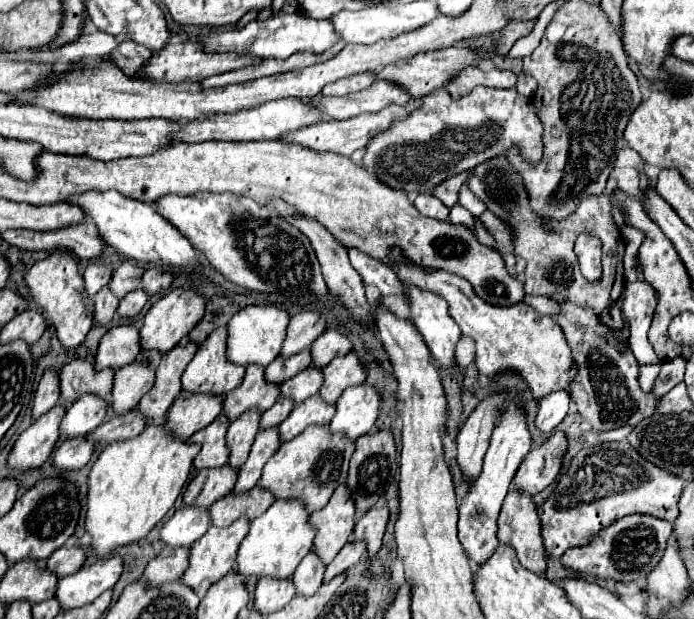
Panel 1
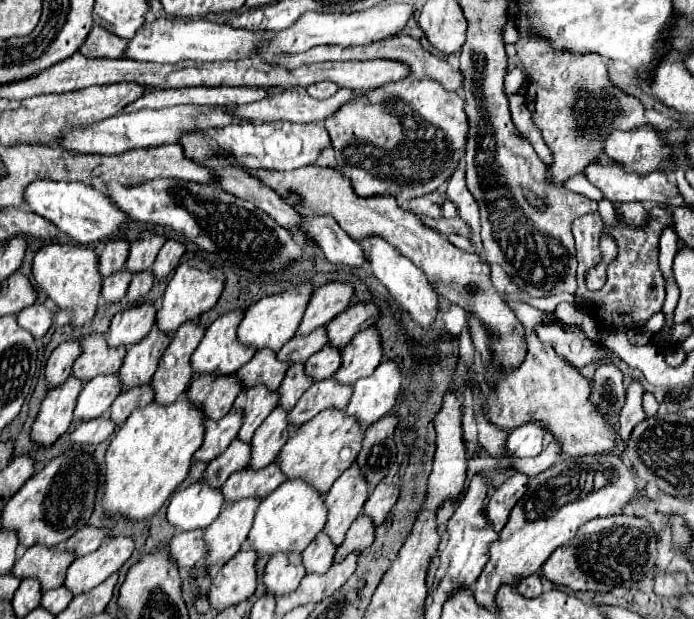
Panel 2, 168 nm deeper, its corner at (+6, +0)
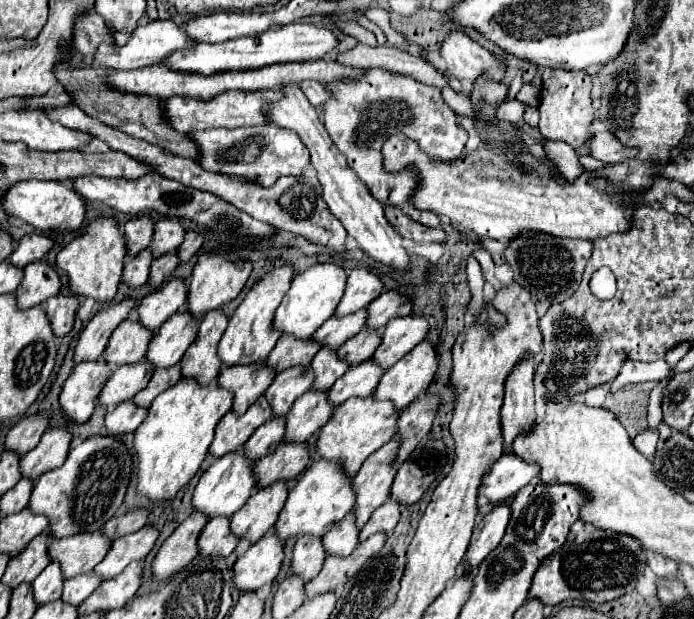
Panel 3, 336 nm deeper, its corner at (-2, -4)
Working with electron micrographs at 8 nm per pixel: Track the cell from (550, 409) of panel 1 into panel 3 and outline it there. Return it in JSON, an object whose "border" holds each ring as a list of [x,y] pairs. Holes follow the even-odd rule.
{"border":[[[513,451],[503,453],[493,463],[491,473],[487,477],[487,499],[491,503],[503,503],[505,499],[515,497],[515,493],[521,487],[525,487],[537,473],[539,473],[537,463],[527,463]]]}

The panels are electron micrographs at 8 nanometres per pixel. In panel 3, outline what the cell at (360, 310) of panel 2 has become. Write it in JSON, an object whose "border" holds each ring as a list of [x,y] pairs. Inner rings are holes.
{"border":[[[385,291],[367,305],[365,329],[383,329],[395,317],[411,315],[411,301],[397,291]]]}

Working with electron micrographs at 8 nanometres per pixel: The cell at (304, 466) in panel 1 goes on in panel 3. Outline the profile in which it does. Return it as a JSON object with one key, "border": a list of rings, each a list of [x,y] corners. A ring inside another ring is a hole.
{"border":[[[373,397],[347,399],[339,407],[335,407],[333,417],[321,427],[317,439],[317,453],[325,461],[339,461],[347,477],[353,477],[373,451],[393,439],[397,415],[399,411],[391,407],[391,401],[375,401]]]}

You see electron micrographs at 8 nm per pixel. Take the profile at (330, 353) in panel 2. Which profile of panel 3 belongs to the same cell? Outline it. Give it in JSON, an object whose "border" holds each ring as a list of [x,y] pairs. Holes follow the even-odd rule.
{"border":[[[361,329],[355,337],[351,337],[349,341],[345,341],[337,349],[337,355],[343,361],[347,361],[349,365],[359,365],[359,363],[371,359],[371,353],[375,353],[379,341],[381,341],[381,335],[377,331]]]}

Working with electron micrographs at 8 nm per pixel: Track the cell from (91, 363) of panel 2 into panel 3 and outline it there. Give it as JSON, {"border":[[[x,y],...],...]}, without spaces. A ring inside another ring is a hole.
{"border":[[[125,319],[113,331],[113,335],[105,347],[103,359],[111,367],[139,363],[145,357],[149,339],[151,339],[149,329],[143,329],[143,325],[139,325],[139,321],[135,321],[135,319]]]}

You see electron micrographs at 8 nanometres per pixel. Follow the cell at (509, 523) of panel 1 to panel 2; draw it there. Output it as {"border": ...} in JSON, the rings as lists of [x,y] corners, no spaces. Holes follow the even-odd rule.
{"border":[[[535,573],[527,579],[523,579],[519,585],[517,585],[517,593],[523,593],[523,597],[539,597],[541,593],[541,577]]]}

